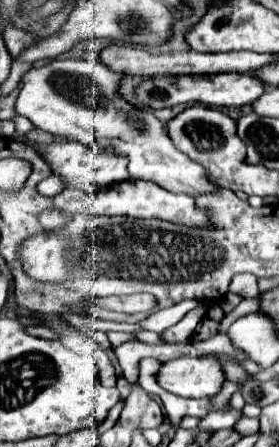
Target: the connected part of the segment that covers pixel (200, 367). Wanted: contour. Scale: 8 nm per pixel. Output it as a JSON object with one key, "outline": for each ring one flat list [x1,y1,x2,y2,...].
{"outline":[[179,357,163,363,157,375,163,389,189,399,215,397,225,381,225,371,213,357]]}

